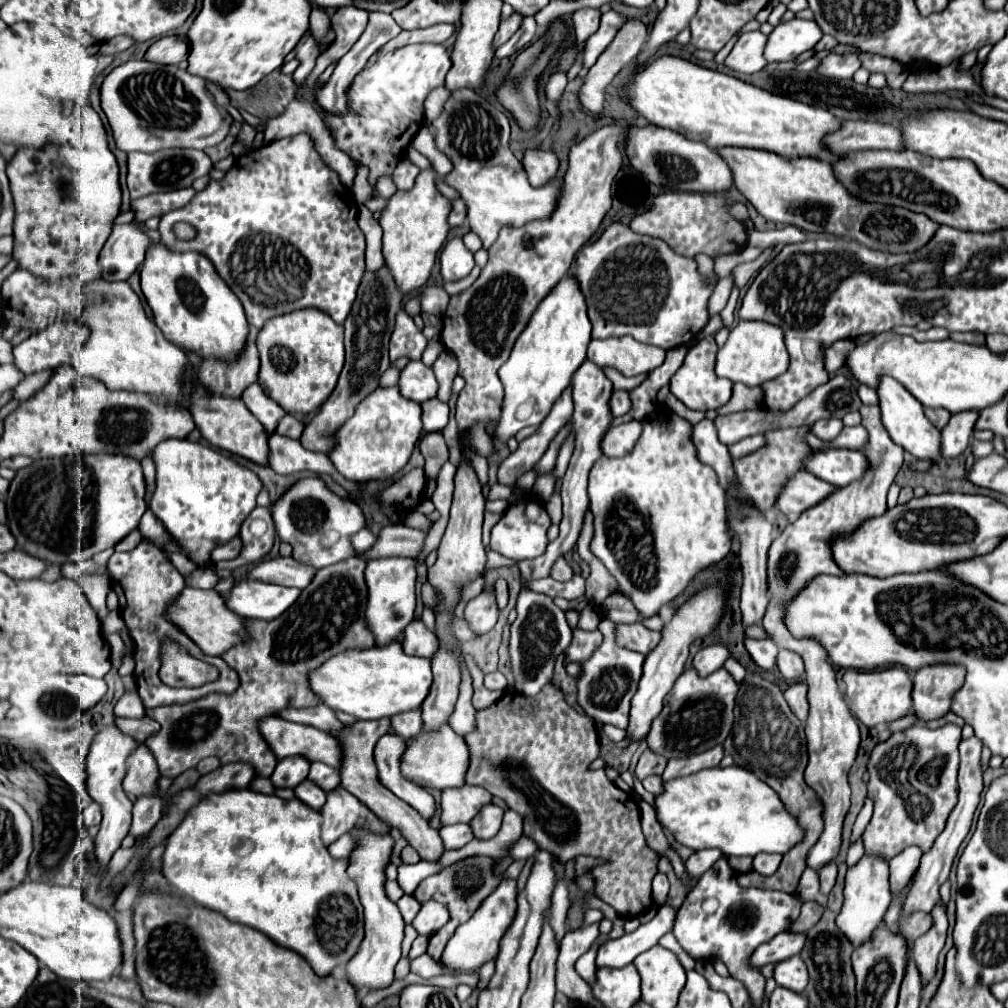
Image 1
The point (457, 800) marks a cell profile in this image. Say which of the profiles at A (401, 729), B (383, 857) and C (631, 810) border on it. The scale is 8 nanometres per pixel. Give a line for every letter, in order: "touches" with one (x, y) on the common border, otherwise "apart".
A: apart
B: apart
C: touches (480, 786)

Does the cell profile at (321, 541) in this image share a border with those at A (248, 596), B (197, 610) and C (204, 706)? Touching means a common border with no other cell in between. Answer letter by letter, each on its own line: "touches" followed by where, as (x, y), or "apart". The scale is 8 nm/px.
A: apart
B: apart
C: touches (335, 563)

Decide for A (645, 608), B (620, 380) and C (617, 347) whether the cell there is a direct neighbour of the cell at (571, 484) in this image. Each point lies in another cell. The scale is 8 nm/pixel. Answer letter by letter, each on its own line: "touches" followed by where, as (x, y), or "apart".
A: touches (588, 483)
B: touches (608, 378)
C: touches (594, 363)

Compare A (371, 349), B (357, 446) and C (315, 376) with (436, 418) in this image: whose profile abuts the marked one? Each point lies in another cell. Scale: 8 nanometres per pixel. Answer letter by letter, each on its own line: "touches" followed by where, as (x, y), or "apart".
A: apart
B: touches (421, 419)
C: apart

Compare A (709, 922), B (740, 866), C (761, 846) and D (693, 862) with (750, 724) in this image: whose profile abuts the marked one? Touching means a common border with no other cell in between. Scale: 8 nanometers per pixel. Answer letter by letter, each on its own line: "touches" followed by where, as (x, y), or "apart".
A: touches (761, 888)
B: touches (744, 873)
C: touches (780, 799)
D: apart

